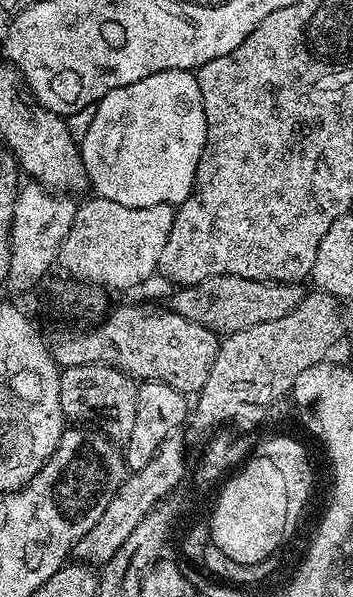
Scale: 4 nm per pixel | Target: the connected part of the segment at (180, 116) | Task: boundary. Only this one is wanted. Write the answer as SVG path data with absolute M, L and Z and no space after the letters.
M172 69L171 71L159 71L155 75L147 75L147 79L139 79L139 83L131 83L127 87L119 87L107 95L103 95L103 99L98 101L93 109L91 127L87 130L87 135L79 142L79 148L89 176L89 184L96 196L111 199L111 203L123 203L123 207L155 207L156 205L176 207L187 199L187 195L191 195L206 139L207 115L203 111L203 95L199 91L197 74L188 69Z

